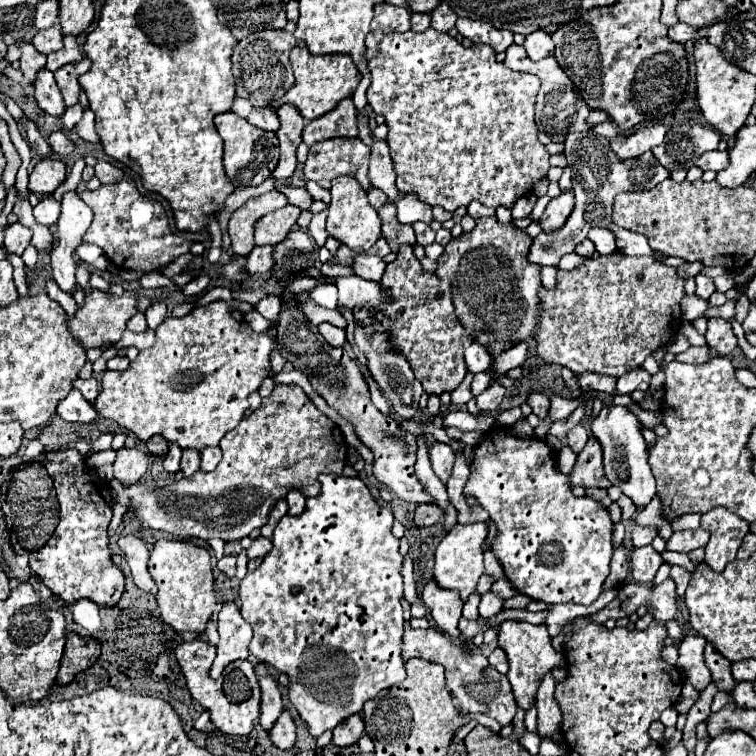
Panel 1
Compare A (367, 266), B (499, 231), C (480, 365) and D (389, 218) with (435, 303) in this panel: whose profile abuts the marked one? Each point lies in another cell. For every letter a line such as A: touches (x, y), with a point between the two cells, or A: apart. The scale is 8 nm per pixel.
A: touches (383, 273)
B: touches (453, 305)
C: touches (463, 357)
D: touches (404, 244)

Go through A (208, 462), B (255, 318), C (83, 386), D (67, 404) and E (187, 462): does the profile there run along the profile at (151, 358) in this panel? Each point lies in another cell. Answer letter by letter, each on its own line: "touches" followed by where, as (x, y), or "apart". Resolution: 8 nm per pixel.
A: touches (209, 445)
B: touches (254, 329)
C: touches (99, 389)
D: touches (95, 409)
E: touches (191, 448)

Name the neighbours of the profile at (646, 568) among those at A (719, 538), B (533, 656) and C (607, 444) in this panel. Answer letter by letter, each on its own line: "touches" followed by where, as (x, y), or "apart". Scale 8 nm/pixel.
A: apart
B: apart
C: apart

